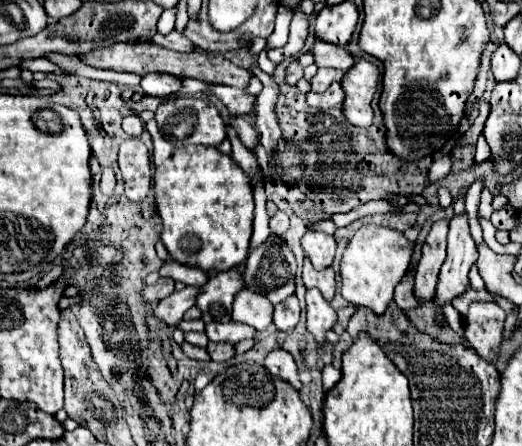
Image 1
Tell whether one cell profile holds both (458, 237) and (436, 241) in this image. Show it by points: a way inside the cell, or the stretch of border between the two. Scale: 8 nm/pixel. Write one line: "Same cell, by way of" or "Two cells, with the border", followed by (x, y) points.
Two cells, with the border (433, 301), (434, 297), (436, 296), (439, 274), (447, 255), (447, 236), (449, 233), (449, 222)

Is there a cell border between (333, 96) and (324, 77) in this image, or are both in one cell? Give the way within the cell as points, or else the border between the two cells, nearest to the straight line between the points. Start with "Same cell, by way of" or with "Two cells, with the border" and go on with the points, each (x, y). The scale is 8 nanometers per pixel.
Two cells, with the border (311, 92), (324, 92), (333, 82), (339, 82)

